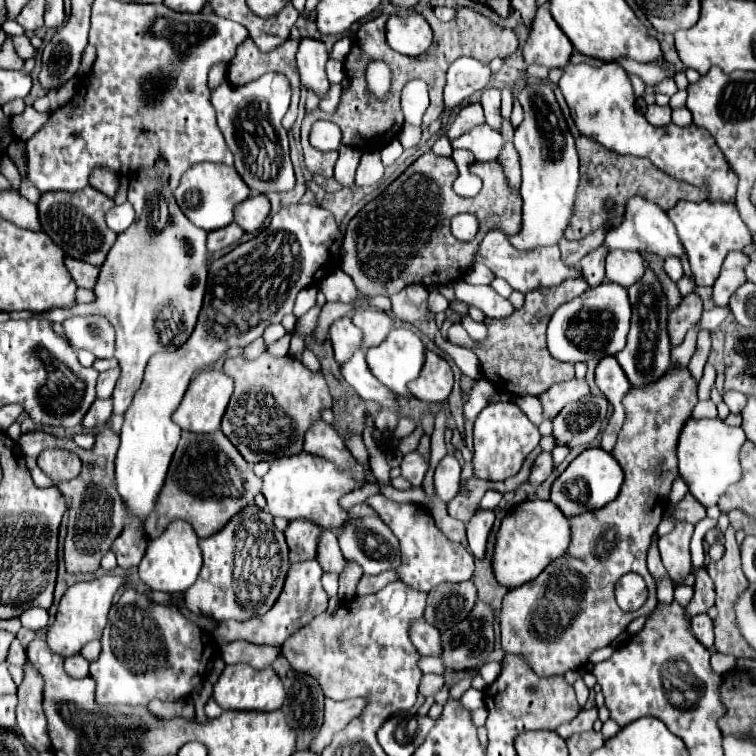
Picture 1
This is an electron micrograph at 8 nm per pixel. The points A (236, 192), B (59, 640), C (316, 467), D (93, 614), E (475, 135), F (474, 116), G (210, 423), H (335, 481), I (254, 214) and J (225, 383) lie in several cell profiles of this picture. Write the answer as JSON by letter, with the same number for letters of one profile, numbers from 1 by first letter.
{"A":1,"B":2,"C":3,"D":2,"E":4,"F":5,"G":6,"H":3,"I":7,"J":6}

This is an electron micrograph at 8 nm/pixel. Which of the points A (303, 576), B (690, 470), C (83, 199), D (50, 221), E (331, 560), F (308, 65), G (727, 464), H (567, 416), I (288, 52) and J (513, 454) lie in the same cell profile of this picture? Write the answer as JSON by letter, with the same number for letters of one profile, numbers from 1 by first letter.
{"A":1,"B":2,"C":3,"D":3,"E":4,"F":5,"G":2,"H":6,"I":7,"J":8}

